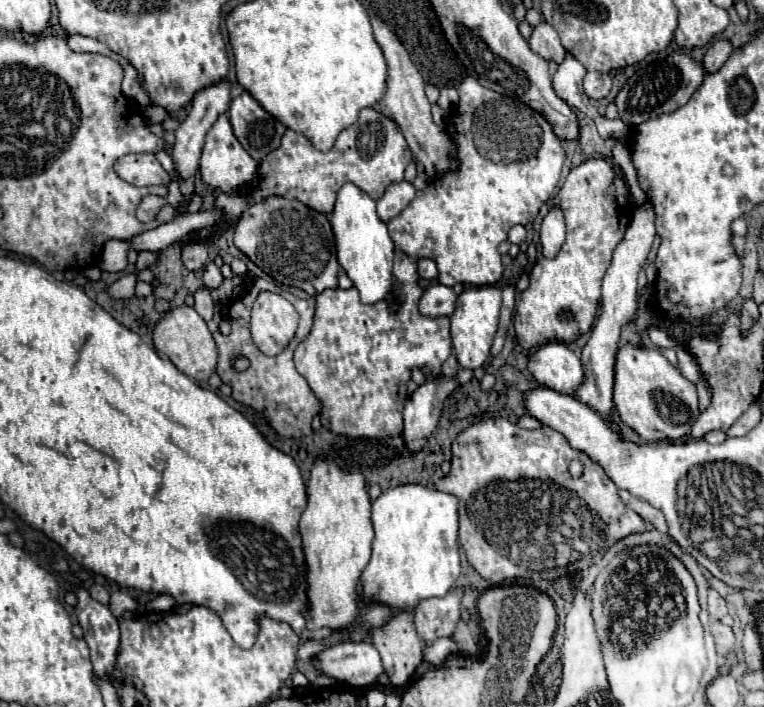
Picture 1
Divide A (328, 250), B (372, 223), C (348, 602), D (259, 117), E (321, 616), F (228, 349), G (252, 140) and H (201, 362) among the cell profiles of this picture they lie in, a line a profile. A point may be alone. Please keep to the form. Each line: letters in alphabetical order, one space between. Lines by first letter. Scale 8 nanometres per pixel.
A
B
C E
D G
F
H

